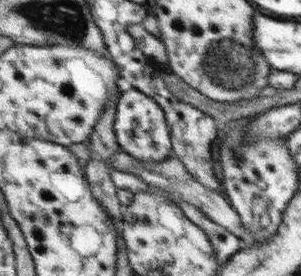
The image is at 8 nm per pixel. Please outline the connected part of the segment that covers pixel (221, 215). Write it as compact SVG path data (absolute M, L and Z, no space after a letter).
M127 153L117 154L110 164L115 170L126 171L133 173L137 177L141 177L149 185L154 185L171 192L176 198L187 200L189 203L196 205L205 215L211 218L213 223L217 223L226 229L231 235L235 237L242 237L246 231L242 226L241 220L237 212L230 206L230 203L222 193L211 191L206 185L194 178L192 173L186 168L186 165L180 160L179 157L169 157L163 161L154 161L154 163L145 163L144 161L137 161Z

